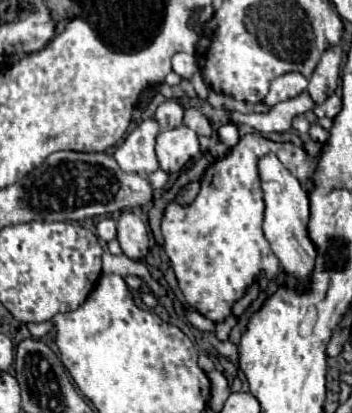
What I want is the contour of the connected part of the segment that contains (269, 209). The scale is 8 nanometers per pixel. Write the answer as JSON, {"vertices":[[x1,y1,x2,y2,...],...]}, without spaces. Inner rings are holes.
{"vertices":[[268,153,258,161,258,171,262,179,262,191,264,191,264,235,278,257,282,269,296,277,298,281,310,279,314,273,314,261,316,261,316,245,308,237,308,219,310,219,310,199,306,189,298,183,298,179,278,161,276,155]]}

